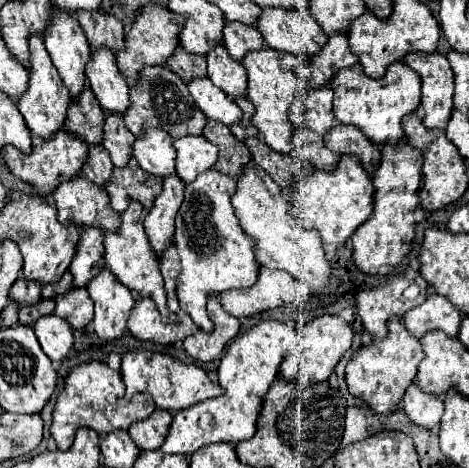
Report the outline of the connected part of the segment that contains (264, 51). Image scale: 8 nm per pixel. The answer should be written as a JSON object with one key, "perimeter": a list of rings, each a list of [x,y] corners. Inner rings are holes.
{"perimeter":[[[262,47],[260,51],[250,51],[244,55],[242,65],[248,71],[248,89],[246,89],[246,99],[254,105],[254,115],[252,115],[252,125],[260,131],[260,137],[278,153],[292,153],[292,131],[294,125],[290,123],[288,111],[290,105],[298,99],[300,87],[298,79],[294,75],[296,65],[306,65],[308,55],[294,55],[294,53],[282,53],[270,47]]]}

